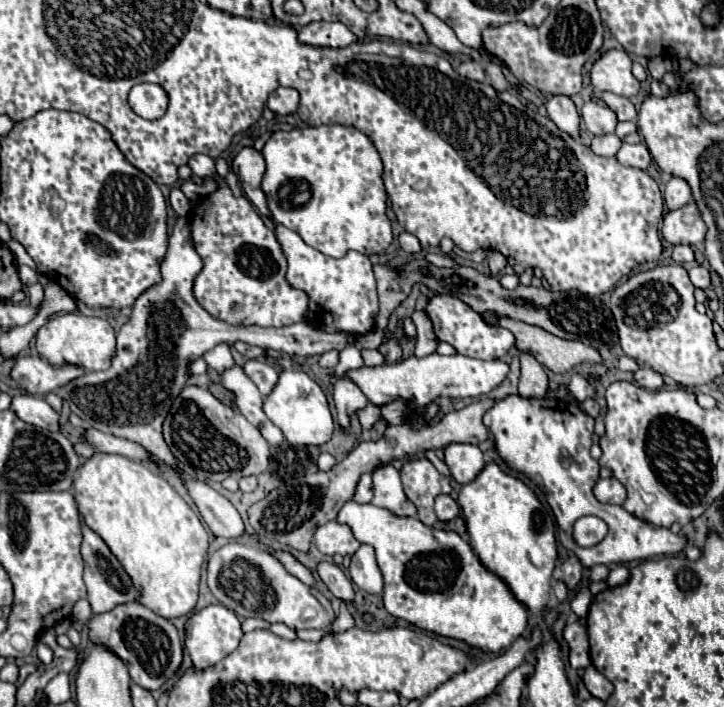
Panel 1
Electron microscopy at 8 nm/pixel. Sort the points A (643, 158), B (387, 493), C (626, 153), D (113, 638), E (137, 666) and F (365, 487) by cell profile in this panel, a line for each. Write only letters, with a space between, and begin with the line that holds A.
A C
B
D E
F

